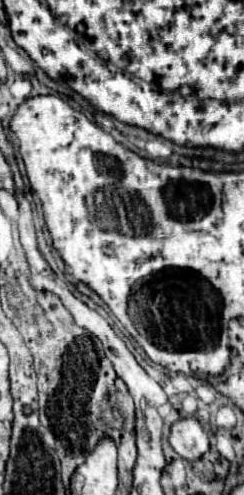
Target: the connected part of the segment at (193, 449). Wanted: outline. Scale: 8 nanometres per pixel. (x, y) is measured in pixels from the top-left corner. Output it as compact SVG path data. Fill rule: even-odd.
M183 418L171 426L171 448L185 460L195 462L209 450L209 438L197 418Z

